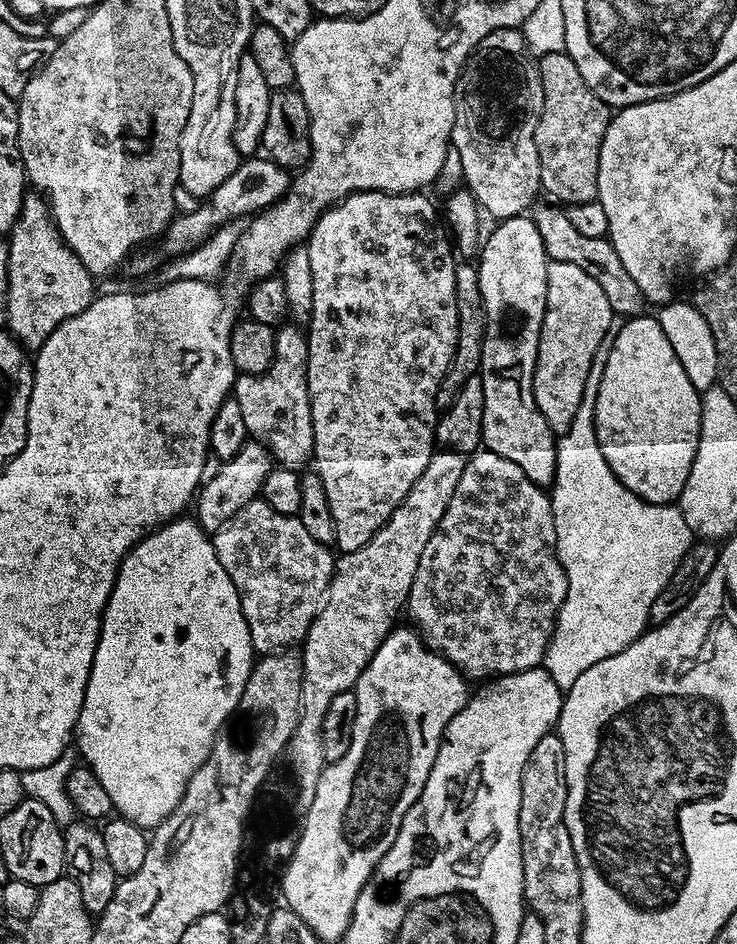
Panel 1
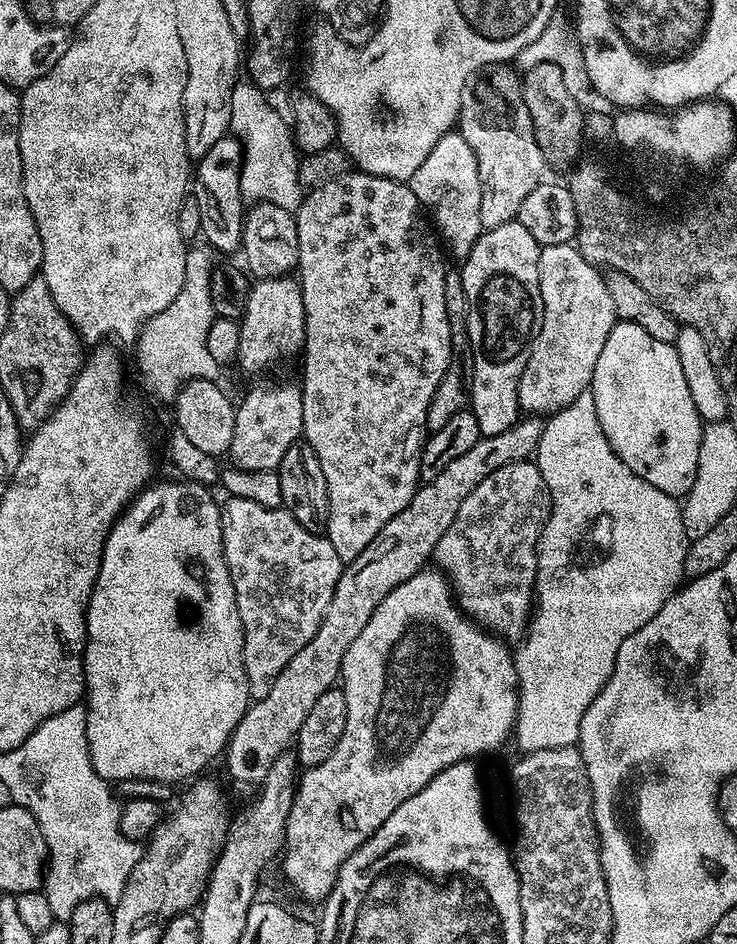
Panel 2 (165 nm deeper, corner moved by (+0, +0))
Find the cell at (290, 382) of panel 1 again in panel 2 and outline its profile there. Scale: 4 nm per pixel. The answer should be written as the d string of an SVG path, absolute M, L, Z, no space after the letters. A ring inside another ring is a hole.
M291 275L275 276L265 280L256 280L249 287L244 314L238 321L240 325L240 341L238 342L238 365L244 372L256 372L263 364L272 364L283 356L292 356L304 346L304 307L302 306L302 290L299 279Z

